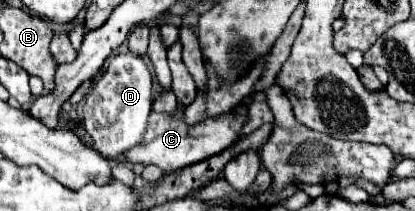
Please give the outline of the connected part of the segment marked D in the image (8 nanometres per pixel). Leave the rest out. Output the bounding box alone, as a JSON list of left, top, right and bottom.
[83,54,151,160]

